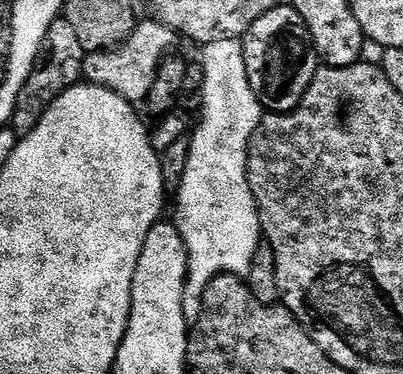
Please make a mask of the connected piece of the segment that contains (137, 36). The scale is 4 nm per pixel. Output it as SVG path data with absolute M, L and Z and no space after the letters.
M152 18L138 23L133 32L126 38L123 44L108 52L90 52L81 64L81 75L84 83L94 84L100 88L110 88L115 94L119 94L130 104L137 106L148 101L151 82L162 60L174 51L173 40L175 33L164 24L157 23Z

